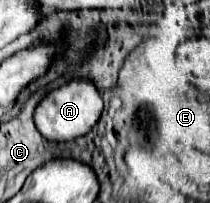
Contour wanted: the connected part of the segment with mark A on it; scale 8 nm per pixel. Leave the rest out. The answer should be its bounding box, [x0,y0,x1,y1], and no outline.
[34,80,102,142]

